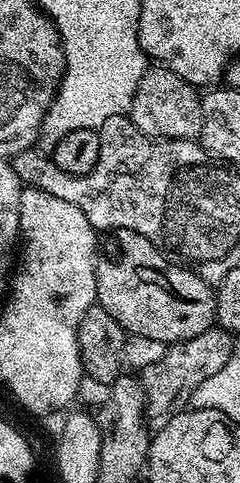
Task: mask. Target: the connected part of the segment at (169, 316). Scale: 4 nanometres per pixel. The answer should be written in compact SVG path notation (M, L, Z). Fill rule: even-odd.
M118 228L112 236L117 243L117 253L110 260L98 259L96 303L107 310L128 335L155 338L155 342L168 346L195 338L214 327L217 318L214 285L156 248L143 234L135 234L135 230Z

